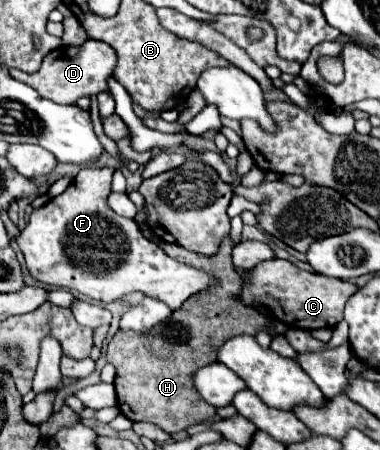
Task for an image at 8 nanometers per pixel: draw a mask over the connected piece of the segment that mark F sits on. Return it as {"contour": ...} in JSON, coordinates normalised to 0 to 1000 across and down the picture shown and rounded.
{"contour":[[[224,371],[161,433],[87,464],[76,496],[45,527],[66,584],[108,629],[208,647],[250,669],[292,673],[350,647],[371,647],[461,691],[497,656],[545,642],[555,620],[545,607],[450,576],[366,513],[350,487],[313,482],[282,456],[297,380]]]}

